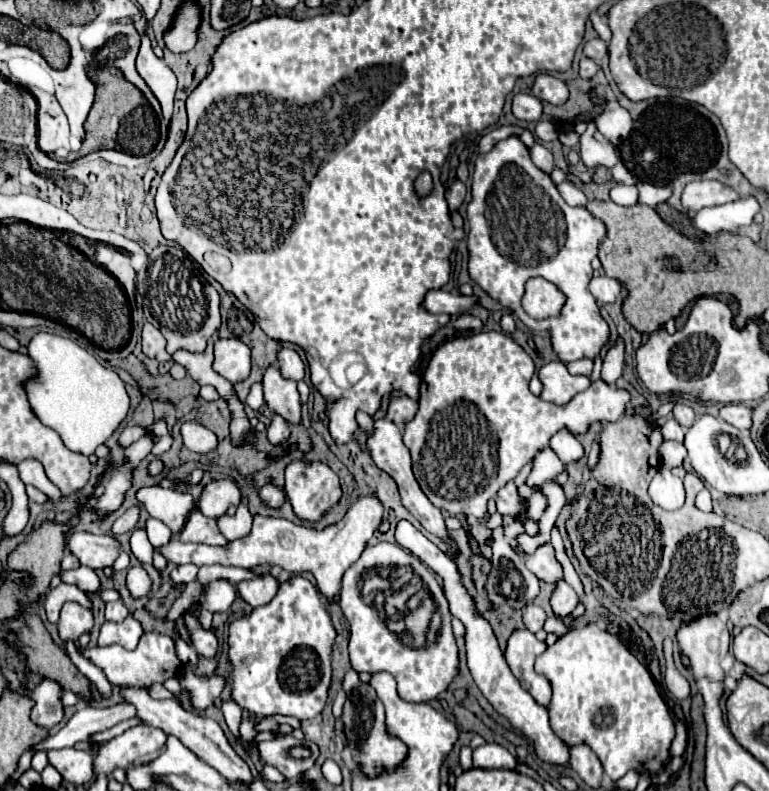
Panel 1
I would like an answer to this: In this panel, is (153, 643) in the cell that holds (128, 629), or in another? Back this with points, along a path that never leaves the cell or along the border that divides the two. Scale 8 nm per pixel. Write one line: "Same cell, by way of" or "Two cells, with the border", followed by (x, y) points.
Two cells, with the border (98, 645), (100, 647), (107, 647), (118, 644), (127, 650), (133, 651), (137, 649), (144, 632)

